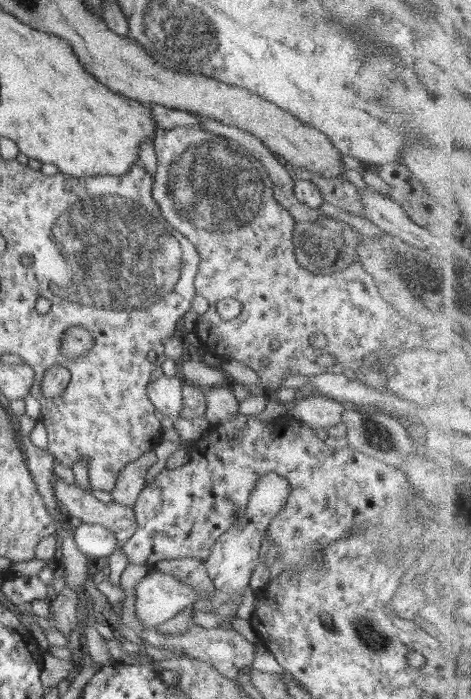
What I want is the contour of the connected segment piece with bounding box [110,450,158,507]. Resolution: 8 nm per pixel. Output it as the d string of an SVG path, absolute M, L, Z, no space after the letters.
M155 450L147 452L138 460L128 463L120 472L116 486L110 490L114 503L133 507L141 490L145 487L146 472L152 464L158 462Z

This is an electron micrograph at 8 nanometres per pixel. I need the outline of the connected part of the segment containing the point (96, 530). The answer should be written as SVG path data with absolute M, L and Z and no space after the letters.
M82 523L76 527L73 539L80 552L102 564L116 548L119 548L116 535L105 525Z

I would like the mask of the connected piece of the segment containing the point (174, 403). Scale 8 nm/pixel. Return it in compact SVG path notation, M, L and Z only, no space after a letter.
M162 375L156 380L148 382L147 396L152 404L164 416L177 421L182 410L183 386L185 381L179 376Z

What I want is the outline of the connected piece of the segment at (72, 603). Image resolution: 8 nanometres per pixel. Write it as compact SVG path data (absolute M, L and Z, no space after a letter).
M70 588L64 589L59 596L53 596L50 601L50 626L64 635L67 640L77 624L77 605L80 601L81 597L72 592Z

